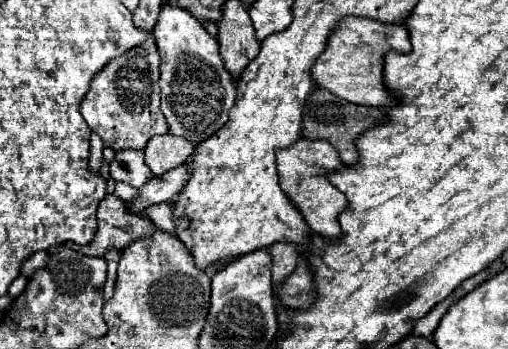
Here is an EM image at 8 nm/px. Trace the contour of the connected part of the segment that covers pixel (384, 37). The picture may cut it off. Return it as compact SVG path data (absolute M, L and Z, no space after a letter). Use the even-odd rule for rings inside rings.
M344 18L328 38L326 50L312 66L312 76L318 86L332 90L336 96L342 96L348 102L378 108L396 106L396 98L388 92L388 88L384 88L384 56L392 50L400 54L408 54L412 50L410 32L404 28L404 24L382 24L368 18Z

